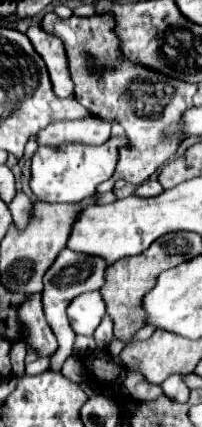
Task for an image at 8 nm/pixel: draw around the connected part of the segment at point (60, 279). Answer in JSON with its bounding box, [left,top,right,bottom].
[42,249,106,371]

